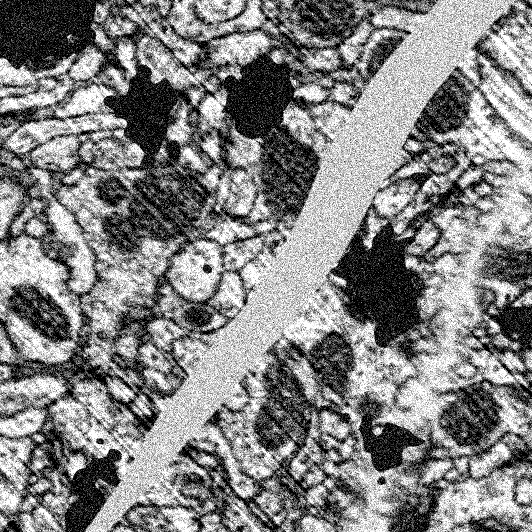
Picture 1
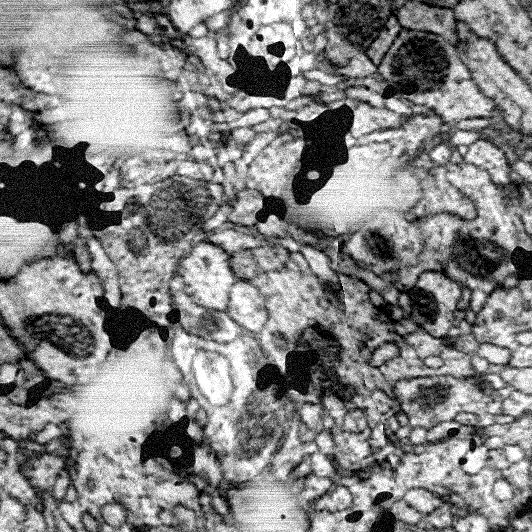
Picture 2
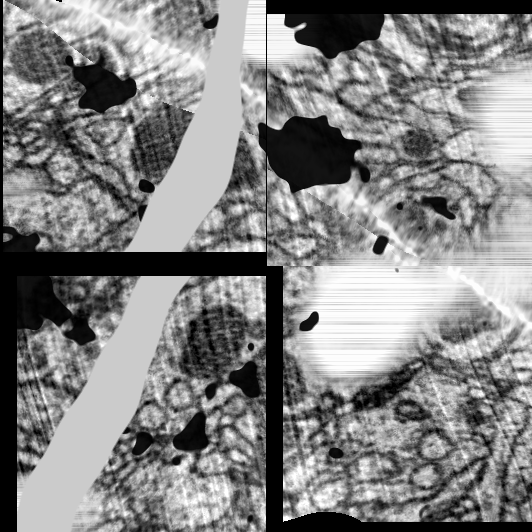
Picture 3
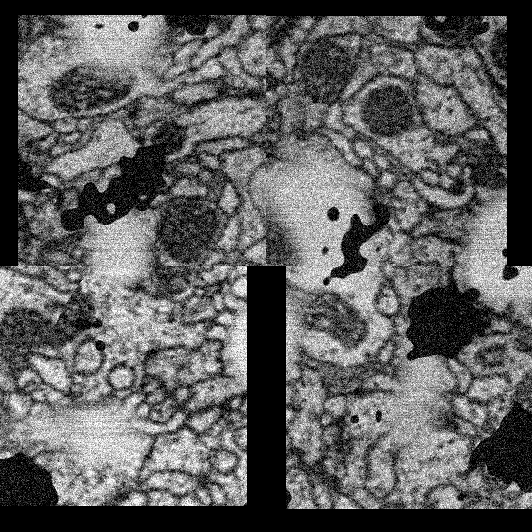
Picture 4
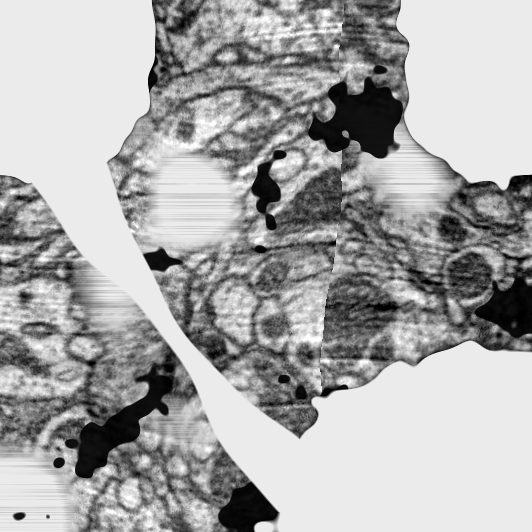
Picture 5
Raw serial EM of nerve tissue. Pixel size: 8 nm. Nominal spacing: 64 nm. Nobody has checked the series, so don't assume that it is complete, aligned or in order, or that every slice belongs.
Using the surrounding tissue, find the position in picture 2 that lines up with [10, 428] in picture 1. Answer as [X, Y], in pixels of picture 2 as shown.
[27, 438]

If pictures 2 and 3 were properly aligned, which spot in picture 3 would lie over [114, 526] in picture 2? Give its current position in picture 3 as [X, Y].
[431, 458]

